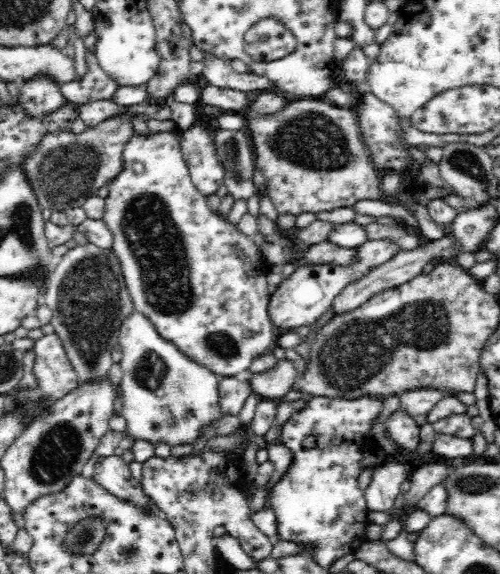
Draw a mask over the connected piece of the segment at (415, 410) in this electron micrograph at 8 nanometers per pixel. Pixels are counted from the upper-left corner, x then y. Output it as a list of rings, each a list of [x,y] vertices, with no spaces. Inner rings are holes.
[[[433,388],[415,389],[399,397],[399,407],[403,412],[408,413],[417,425],[421,426],[427,423],[427,415],[444,397],[447,397],[447,394]]]

